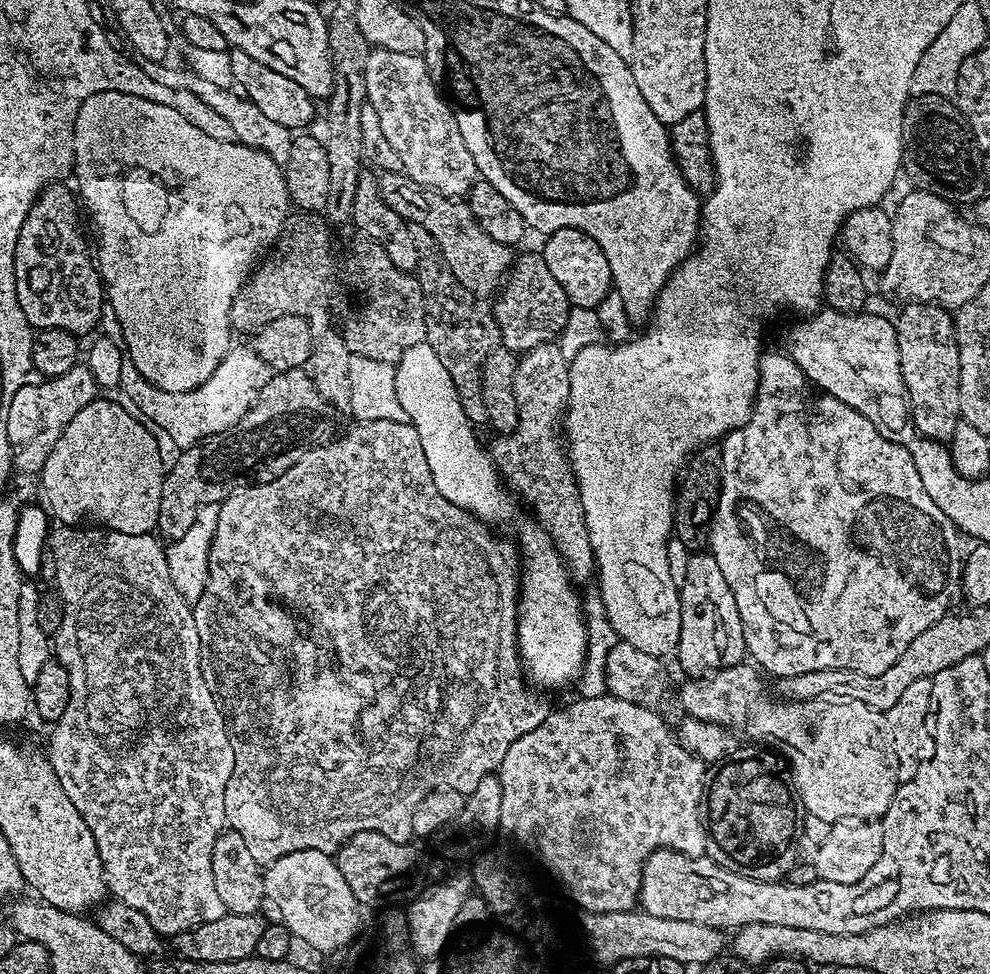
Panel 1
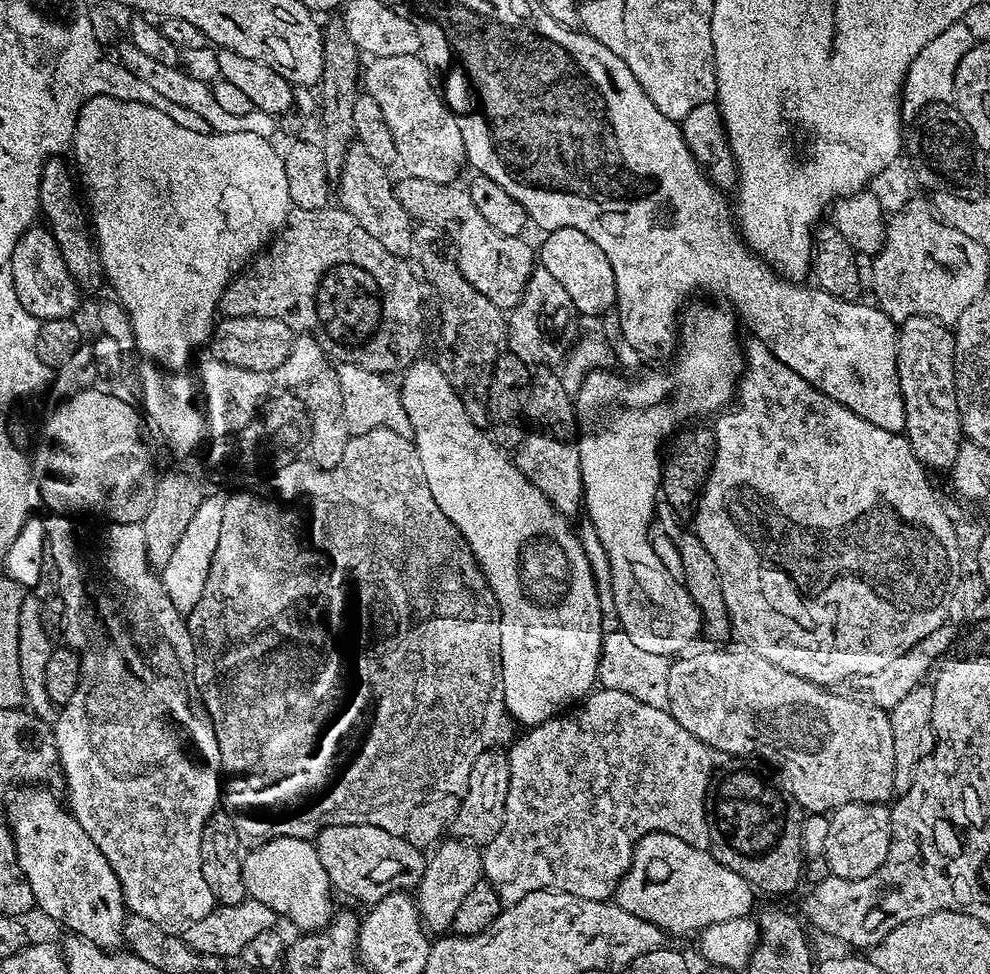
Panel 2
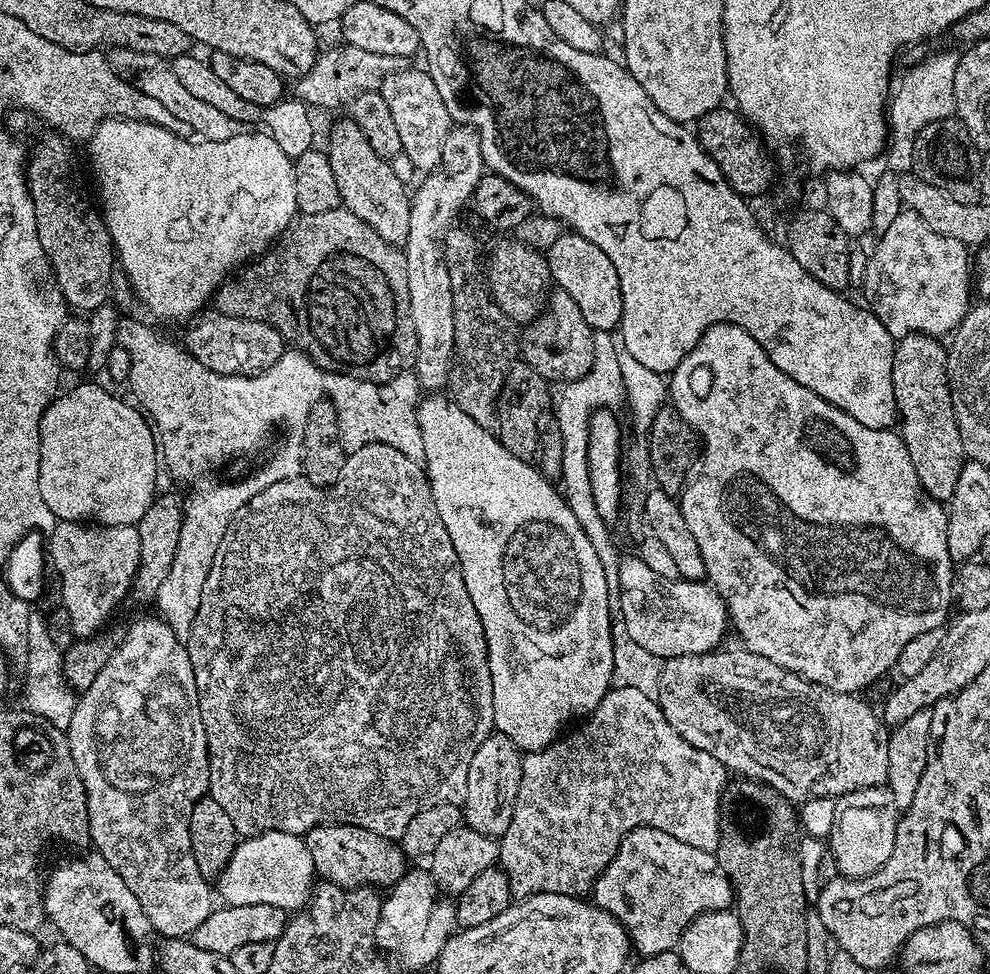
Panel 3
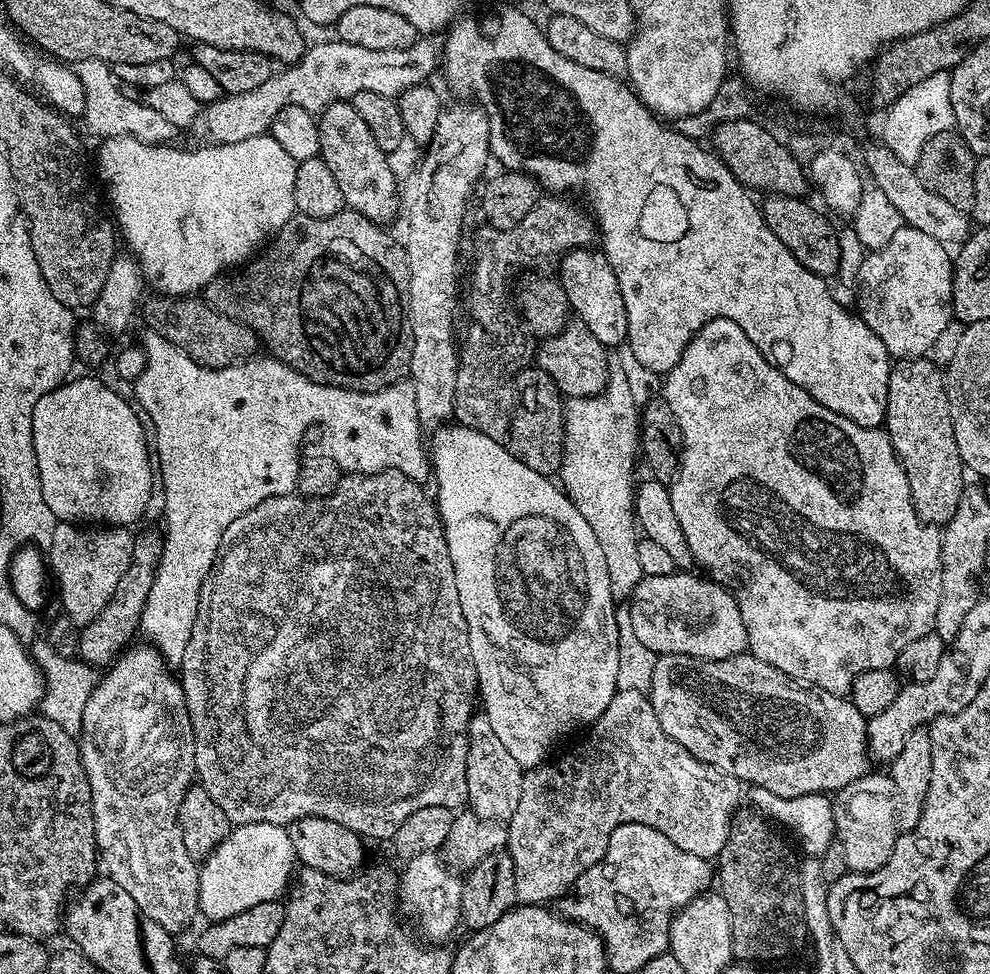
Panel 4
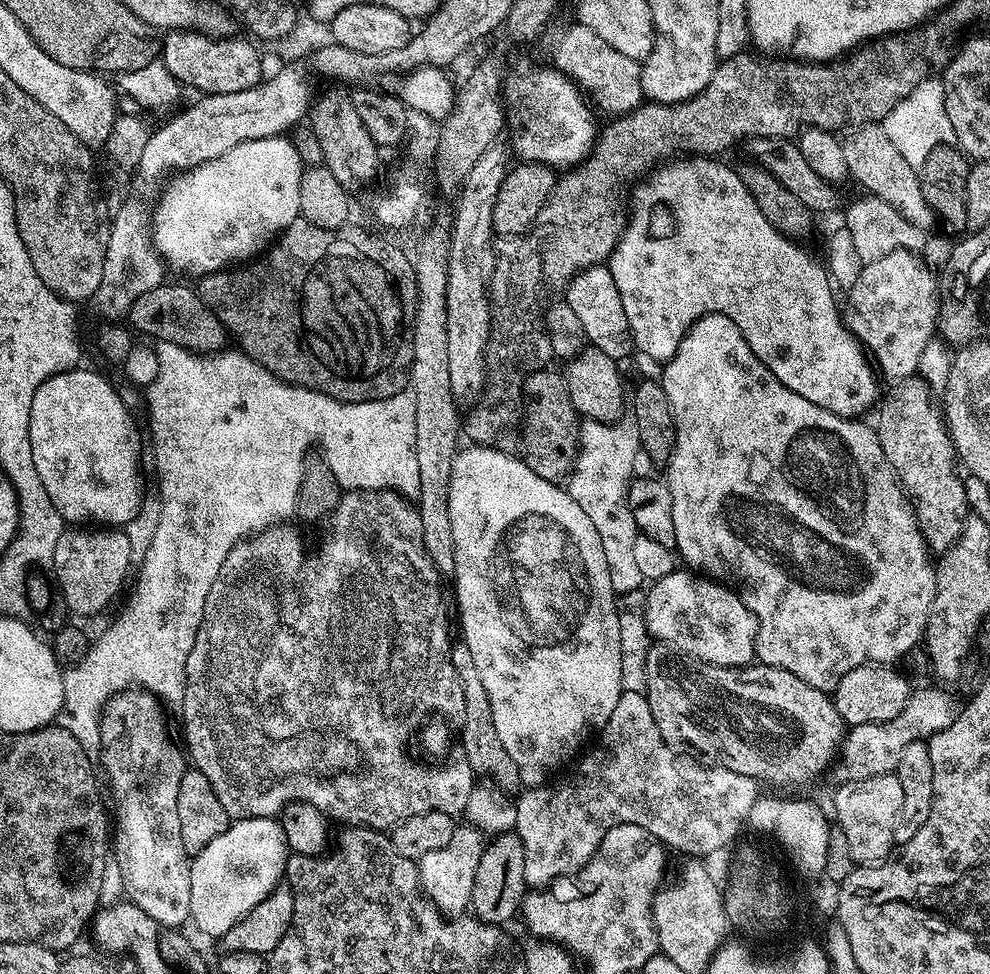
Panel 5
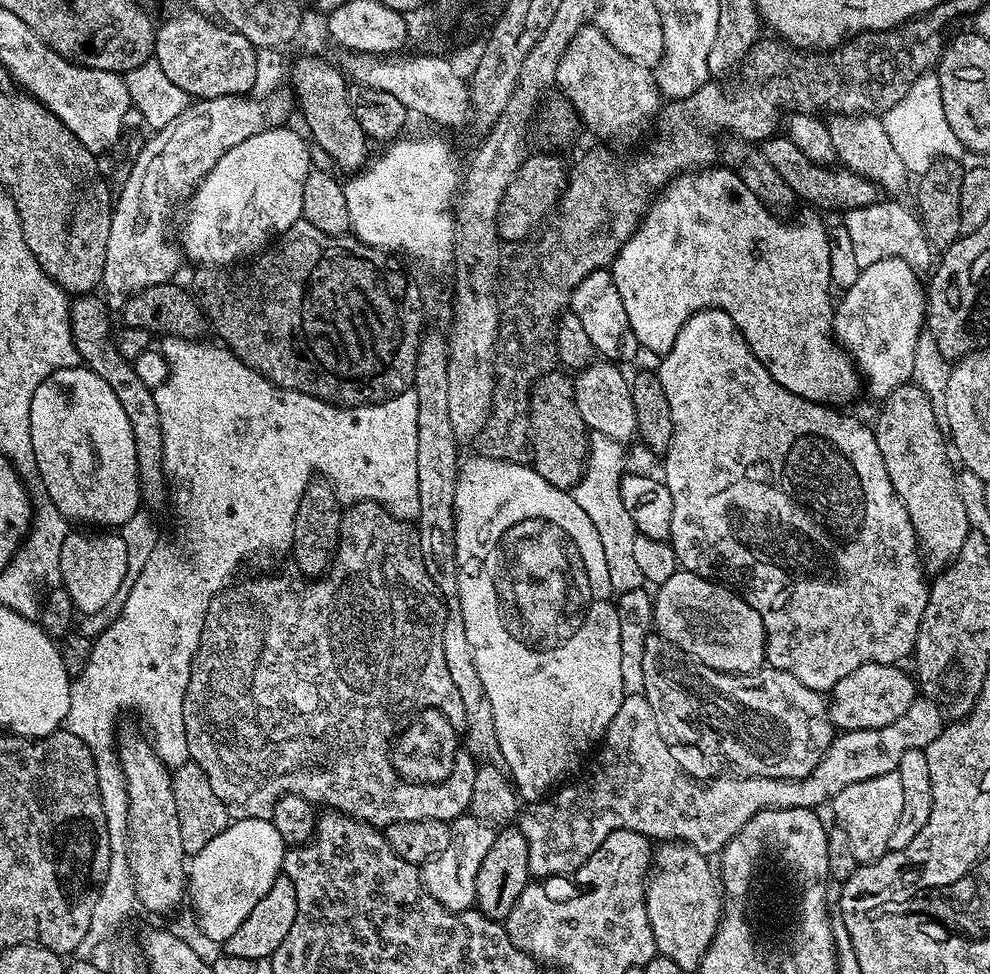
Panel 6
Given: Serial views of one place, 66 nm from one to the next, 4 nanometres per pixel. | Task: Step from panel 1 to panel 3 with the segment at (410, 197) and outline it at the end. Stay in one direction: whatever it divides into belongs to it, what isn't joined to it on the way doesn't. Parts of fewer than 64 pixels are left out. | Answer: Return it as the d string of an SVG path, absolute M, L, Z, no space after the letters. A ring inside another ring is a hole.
M516 238L501 240L504 241L486 256L486 287L492 295L493 302L512 320L513 324L527 326L541 315L545 307L544 291L552 284L548 258L541 249L532 248Z

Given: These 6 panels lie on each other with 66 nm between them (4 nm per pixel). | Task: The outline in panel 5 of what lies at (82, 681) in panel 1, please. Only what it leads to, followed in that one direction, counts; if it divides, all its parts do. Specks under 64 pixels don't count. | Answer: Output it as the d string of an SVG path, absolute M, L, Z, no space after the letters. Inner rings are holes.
M66 530L54 546L50 568L56 571L58 590L65 596L69 613L92 616L100 612L120 592L128 567L134 564L130 538L122 530ZM124 690L113 696L100 714L98 764L112 791L113 808L111 804L110 812L114 817L114 868L120 871L125 886L132 891L131 903L137 904L164 928L179 929L180 923L191 917L190 853L182 846L182 830L178 826L178 785L186 771L186 752L179 743L176 745L172 741L168 720L159 703L161 701L148 690Z

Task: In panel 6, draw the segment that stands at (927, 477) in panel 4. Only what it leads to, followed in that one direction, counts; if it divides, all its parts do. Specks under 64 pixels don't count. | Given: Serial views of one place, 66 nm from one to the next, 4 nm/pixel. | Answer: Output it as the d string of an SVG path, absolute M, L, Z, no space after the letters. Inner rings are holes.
M912 382L895 388L879 408L874 431L882 462L886 462L886 474L890 474L890 482L908 511L925 569L939 574L958 554L970 531L966 507L956 485L957 473L948 461L950 448L941 421L932 400Z

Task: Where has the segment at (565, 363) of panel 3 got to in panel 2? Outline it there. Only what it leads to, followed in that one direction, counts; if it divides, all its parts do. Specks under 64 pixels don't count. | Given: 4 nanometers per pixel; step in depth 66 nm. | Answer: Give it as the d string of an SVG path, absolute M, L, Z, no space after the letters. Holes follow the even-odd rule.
M532 269L522 298L507 313L507 351L513 352L529 366L556 366L568 355L578 335L578 313L570 294L554 279L550 270Z

